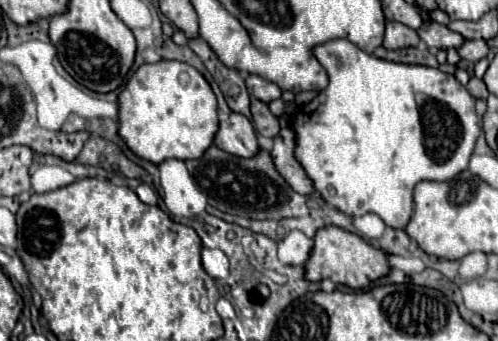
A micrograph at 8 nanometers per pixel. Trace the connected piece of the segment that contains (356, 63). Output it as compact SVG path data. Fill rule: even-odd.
M331 40L313 48L327 70L329 84L293 114L295 158L321 198L347 216L377 214L389 228L403 230L413 214L413 188L421 180L445 182L463 172L481 134L475 98L453 74L421 64L381 60L347 40Z

